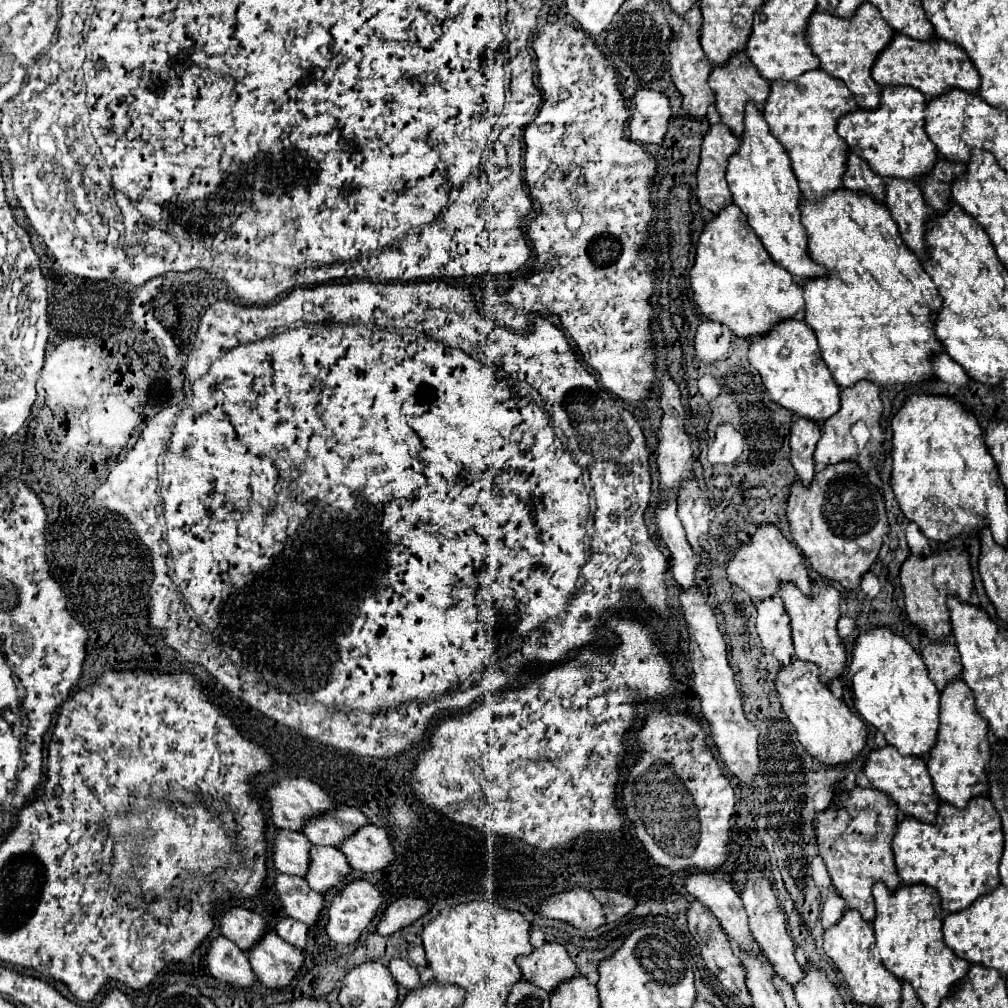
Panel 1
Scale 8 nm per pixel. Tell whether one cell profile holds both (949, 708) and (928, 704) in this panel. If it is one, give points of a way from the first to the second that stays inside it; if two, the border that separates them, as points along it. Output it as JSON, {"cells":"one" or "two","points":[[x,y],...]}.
{"cells":"two","points":[[925,757],[925,755],[928,755],[928,752],[934,747],[934,744],[936,743],[937,731],[939,728],[939,701],[941,691]]}

